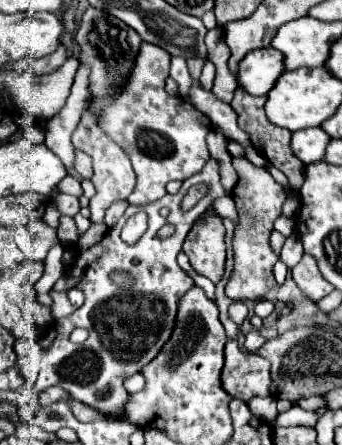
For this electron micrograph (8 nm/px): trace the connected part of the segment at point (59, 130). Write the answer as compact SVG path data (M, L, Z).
M77 70L75 82L71 88L71 96L67 98L65 108L47 120L47 132L45 132L45 146L61 158L61 162L67 168L73 168L73 144L71 144L71 132L77 128L77 122L81 118L81 112L85 108L85 100L89 96L87 92L87 70Z

